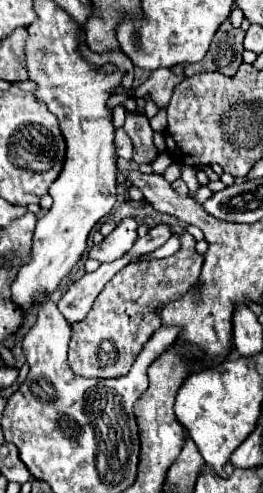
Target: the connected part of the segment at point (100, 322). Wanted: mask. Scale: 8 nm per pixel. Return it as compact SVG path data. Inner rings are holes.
M183 231L181 233L181 249L173 253L171 257L165 259L143 259L137 263L131 263L123 267L97 295L89 315L71 325L71 343L69 343L69 367L73 373L81 377L119 377L119 365L133 365L135 357L143 349L143 345L151 339L151 335L161 327L159 311L163 305L177 301L185 293L193 291L199 283L201 277L201 267L203 267L203 255L195 251L195 239L191 233Z

